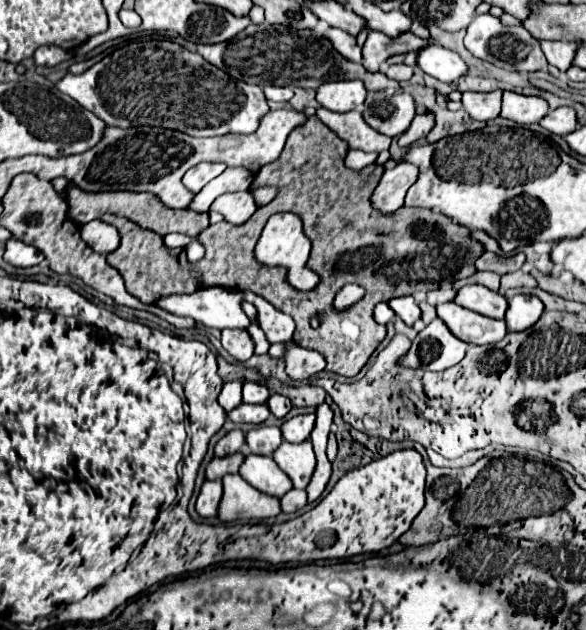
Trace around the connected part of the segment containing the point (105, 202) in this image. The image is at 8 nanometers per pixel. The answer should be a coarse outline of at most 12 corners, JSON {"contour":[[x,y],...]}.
{"contour":[[68,189],[70,217],[128,217],[162,237],[196,237],[208,213],[168,209],[152,193]]}

